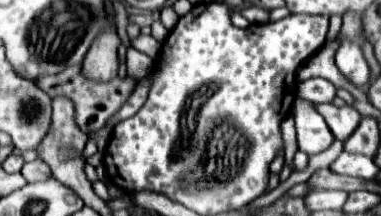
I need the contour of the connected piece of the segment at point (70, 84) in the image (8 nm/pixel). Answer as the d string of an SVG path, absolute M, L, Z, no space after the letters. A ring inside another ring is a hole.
M74 66L74 68L68 68L64 70L62 74L56 74L56 76L46 76L46 78L40 78L36 80L36 84L48 92L52 98L54 96L60 96L60 94L66 94L68 98L72 98L74 106L76 106L76 124L88 134L92 130L98 130L104 126L104 122L126 102L126 98L130 96L132 88L136 86L136 82L132 78L114 78L112 82L94 82L94 80L88 80L80 74L80 68Z

